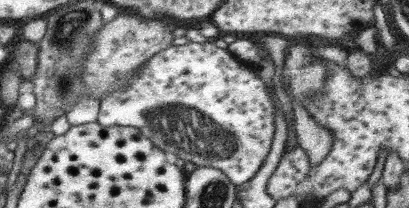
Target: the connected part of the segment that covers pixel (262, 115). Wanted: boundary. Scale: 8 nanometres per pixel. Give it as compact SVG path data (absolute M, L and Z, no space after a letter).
M210 40L203 43L190 42L180 46L170 46L166 50L162 50L155 57L148 60L138 72L135 81L127 85L122 85L107 94L99 102L99 115L97 121L102 126L131 126L136 128L142 134L147 135L160 150L164 152L173 152L176 156L185 160L185 162L193 162L196 166L214 166L221 170L235 185L244 186L252 177L255 176L258 169L264 164L265 158L271 149L273 136L275 133L275 114L280 113L279 101L274 93L274 86L270 80L272 71L268 71L266 67L261 65L259 68L242 63L236 59L228 50L217 48Z

